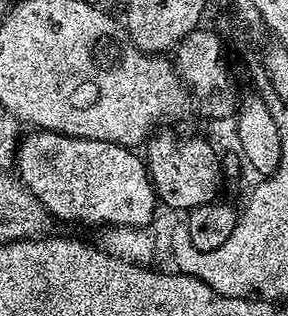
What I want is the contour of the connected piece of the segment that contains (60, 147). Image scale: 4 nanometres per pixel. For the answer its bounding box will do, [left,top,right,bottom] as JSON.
[16,131,156,229]

